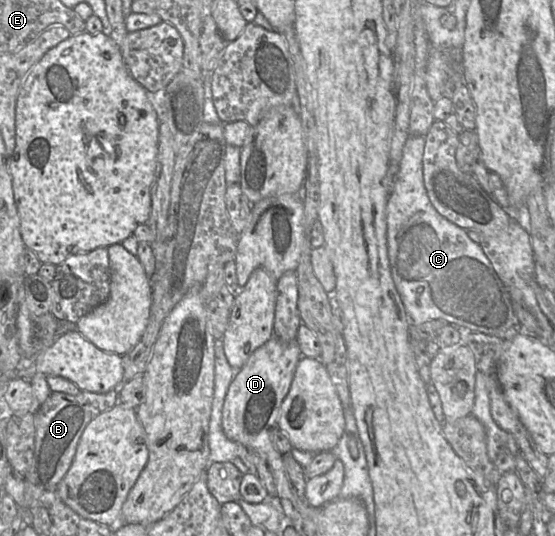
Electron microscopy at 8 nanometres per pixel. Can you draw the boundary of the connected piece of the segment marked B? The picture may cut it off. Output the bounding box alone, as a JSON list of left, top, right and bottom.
[22,388,119,509]

